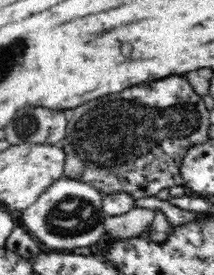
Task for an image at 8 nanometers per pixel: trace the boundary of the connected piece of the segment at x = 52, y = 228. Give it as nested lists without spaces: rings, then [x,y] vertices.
[[[63,176],[53,183],[37,201],[17,215],[20,226],[47,251],[72,250],[91,246],[106,234],[104,221],[108,215],[102,208],[102,193],[91,183]]]

